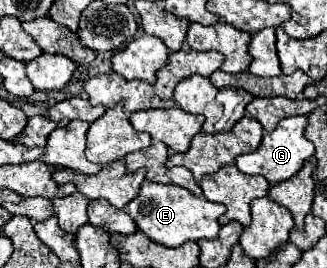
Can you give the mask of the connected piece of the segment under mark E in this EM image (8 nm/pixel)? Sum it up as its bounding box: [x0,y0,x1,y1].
[124,181,226,247]

